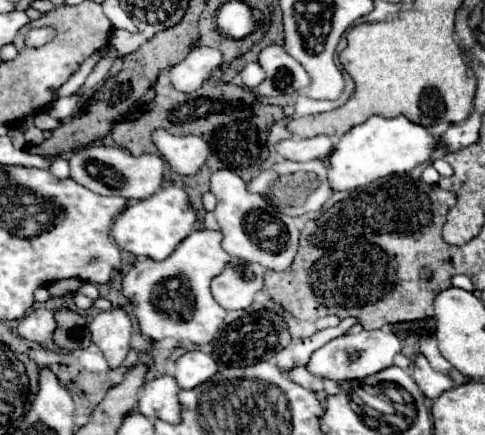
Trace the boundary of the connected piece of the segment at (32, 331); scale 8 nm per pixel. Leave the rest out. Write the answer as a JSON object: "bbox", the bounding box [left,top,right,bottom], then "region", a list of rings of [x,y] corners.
{"bbox":[18,307,54,343],"region":[[[44,307],[26,315],[18,325],[18,335],[36,343],[52,339],[52,333],[54,333],[54,313]]]}

